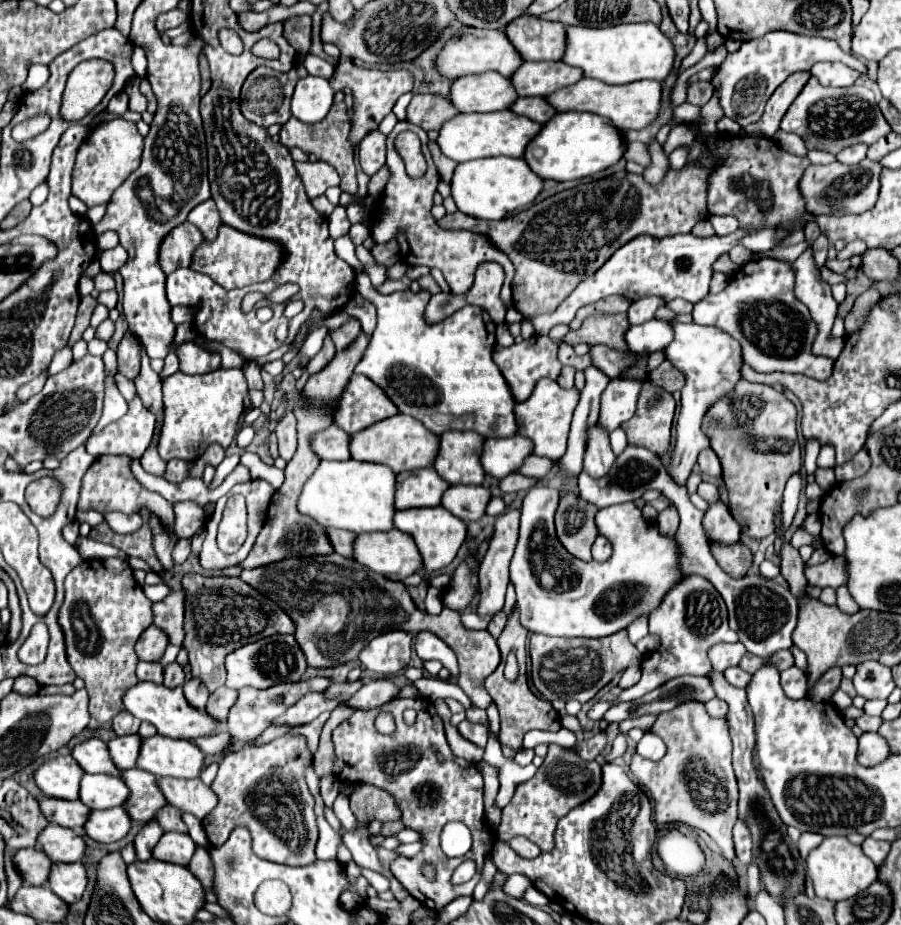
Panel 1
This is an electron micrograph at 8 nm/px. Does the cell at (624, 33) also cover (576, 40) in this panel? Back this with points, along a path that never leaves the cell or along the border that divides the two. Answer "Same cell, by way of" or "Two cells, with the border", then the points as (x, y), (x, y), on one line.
Same cell, by way of (600, 38)

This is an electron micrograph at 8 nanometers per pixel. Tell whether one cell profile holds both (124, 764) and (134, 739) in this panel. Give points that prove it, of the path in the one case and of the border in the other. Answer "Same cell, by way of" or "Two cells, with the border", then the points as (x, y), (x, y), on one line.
Same cell, by way of (126, 752)

